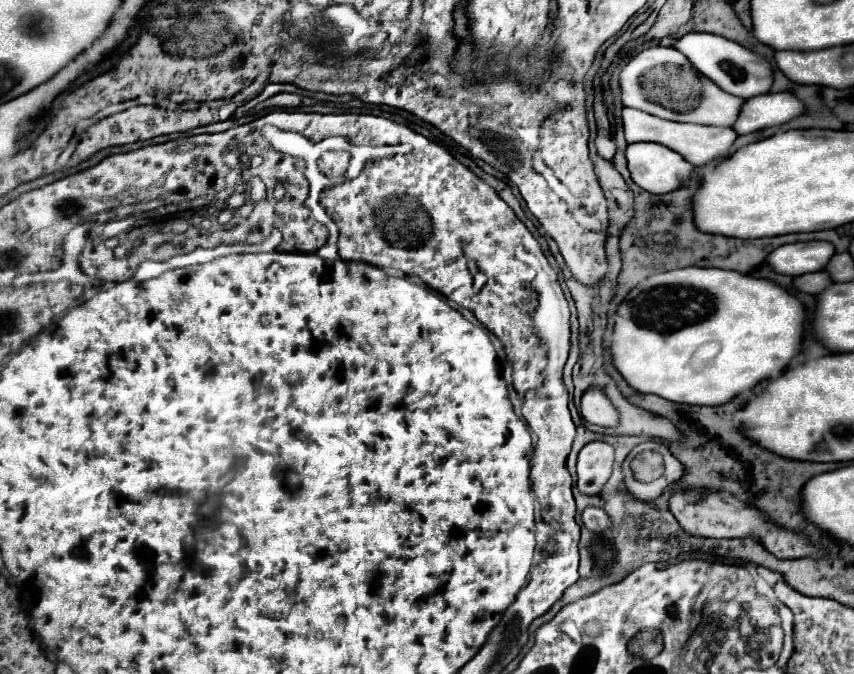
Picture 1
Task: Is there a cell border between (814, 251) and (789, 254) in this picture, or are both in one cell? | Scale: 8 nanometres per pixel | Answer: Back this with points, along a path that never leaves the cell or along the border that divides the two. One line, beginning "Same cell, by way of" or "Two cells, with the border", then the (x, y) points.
Same cell, by way of (802, 253)

